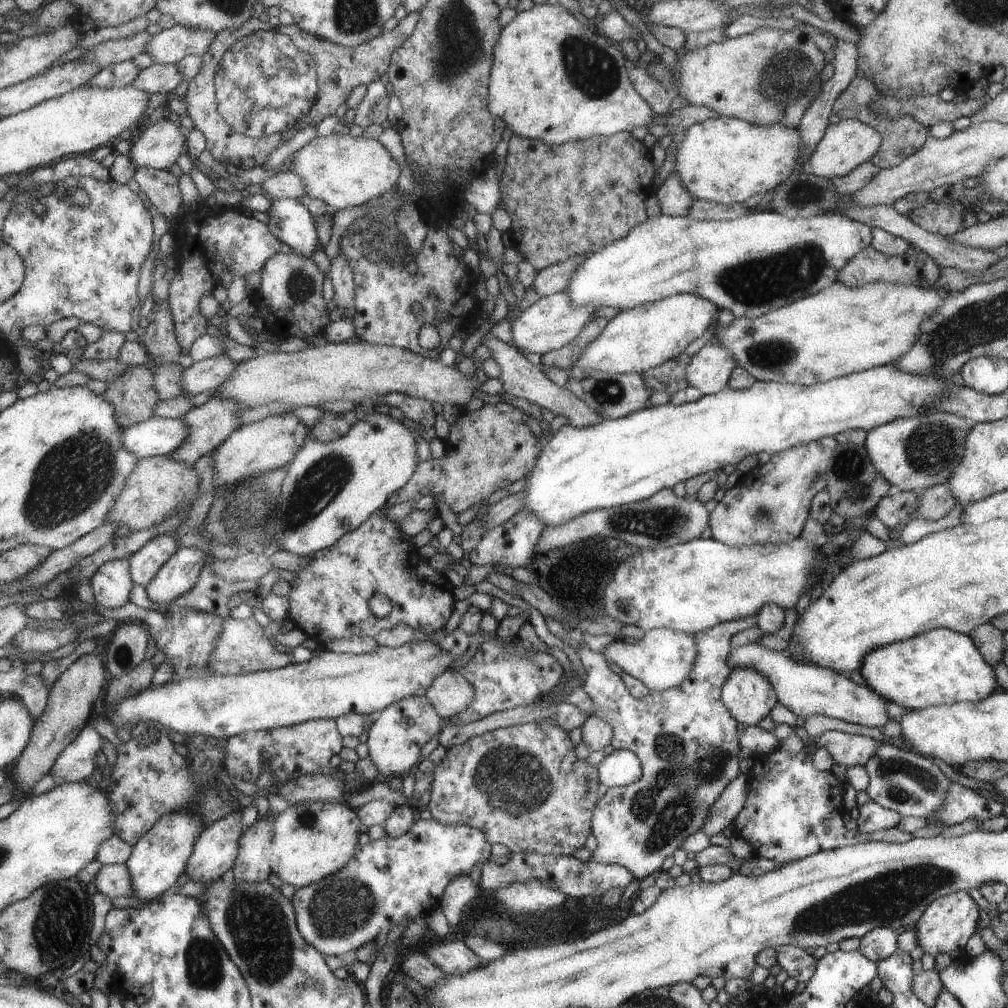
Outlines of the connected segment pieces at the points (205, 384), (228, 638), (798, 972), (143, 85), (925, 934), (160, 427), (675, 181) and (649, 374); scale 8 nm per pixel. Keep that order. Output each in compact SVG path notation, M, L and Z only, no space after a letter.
M223 355L193 361L181 374L181 392L187 397L198 392L211 392L220 387L236 368L237 362Z
M253 617L246 619L224 618L220 640L216 644L216 650L208 661L208 670L215 675L242 675L262 670L273 670L287 666L291 662L289 654L273 652L271 642L263 636L261 640L261 628L257 626Z
M793 945L773 947L777 963L795 982L807 982L815 968L815 958Z
M153 63L137 72L137 78L134 78L130 85L150 95L156 92L169 95L183 80L187 78L177 68L177 64Z
M955 891L935 899L928 904L913 928L917 946L933 957L937 954L949 954L955 949L963 949L969 937L976 932L978 918L979 908L968 891Z
M151 417L121 432L125 448L135 456L168 457L188 439L189 428L181 418Z
M671 172L655 189L657 204L661 215L685 217L689 204L693 204L693 196L681 186L677 174Z
M683 352L659 366L643 371L641 378L652 393L664 391L671 395L673 392L687 388L686 369L688 364L689 356Z

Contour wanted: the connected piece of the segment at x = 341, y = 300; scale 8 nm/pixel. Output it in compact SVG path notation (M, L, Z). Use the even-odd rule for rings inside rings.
M341 251L331 260L329 266L328 278L333 287L332 299L336 303L336 309L342 311L343 318L352 320L355 314L353 306L353 272L349 268L349 262Z

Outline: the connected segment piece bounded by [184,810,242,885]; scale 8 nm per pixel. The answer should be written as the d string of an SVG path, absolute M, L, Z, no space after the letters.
M236 810L205 827L184 868L187 878L205 885L205 882L217 880L231 868L233 858L239 854L237 838L242 835L239 832L239 818L241 813Z

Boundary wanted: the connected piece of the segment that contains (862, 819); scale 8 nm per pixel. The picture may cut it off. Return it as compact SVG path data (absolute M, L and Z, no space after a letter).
M876 801L857 806L856 830L861 834L871 834L876 830L893 828L899 822L897 812L883 808Z

